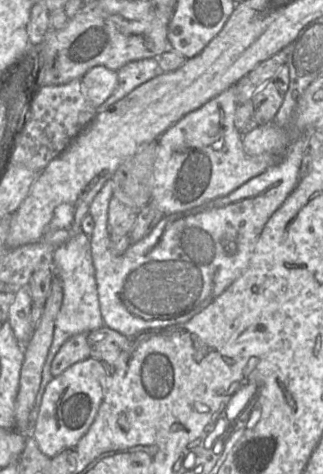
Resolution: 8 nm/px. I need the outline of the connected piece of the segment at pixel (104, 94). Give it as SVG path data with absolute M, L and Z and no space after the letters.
M94 66L80 79L91 105L99 108L118 86L117 71L104 66Z

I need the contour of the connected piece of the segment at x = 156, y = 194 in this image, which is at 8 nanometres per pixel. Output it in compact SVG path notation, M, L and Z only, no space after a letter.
M234 86L222 91L201 107L186 114L157 140L157 154L152 171L151 201L164 215L171 215L224 197L261 174L280 160L280 155L250 155L243 146L240 132L234 124L237 98Z

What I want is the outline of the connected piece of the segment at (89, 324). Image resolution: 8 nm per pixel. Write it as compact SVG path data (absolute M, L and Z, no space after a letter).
M79 232L74 237L58 246L54 251L53 275L61 280L63 301L55 320L53 341L42 370L42 379L36 396L35 406L29 414L28 437L32 437L33 426L38 414L41 399L47 384L54 378L51 375L51 364L62 345L72 336L83 332L89 333L101 328L104 323L99 306L95 268L93 265L90 236Z

